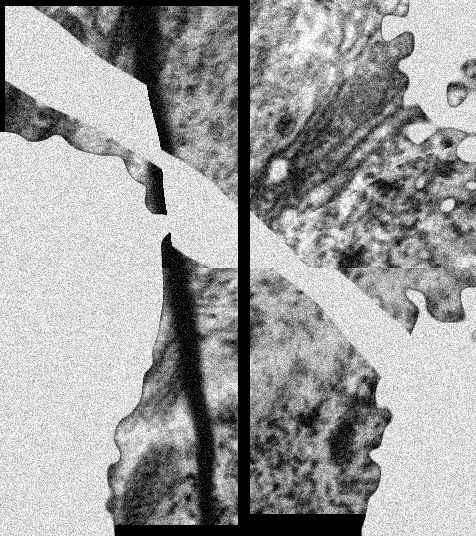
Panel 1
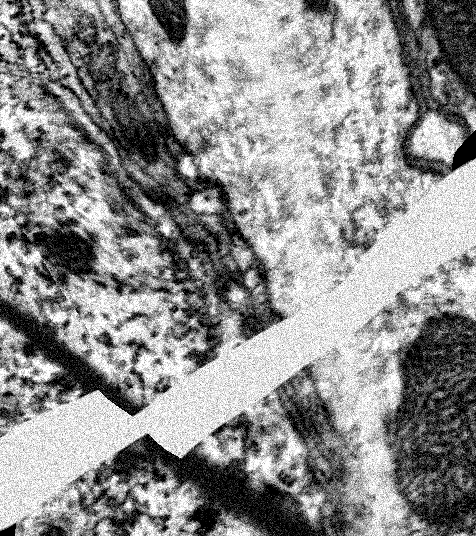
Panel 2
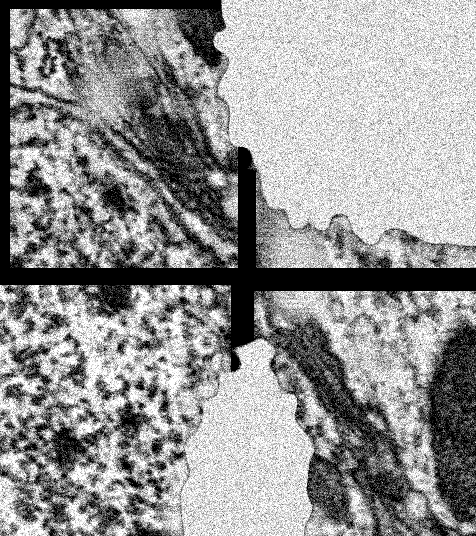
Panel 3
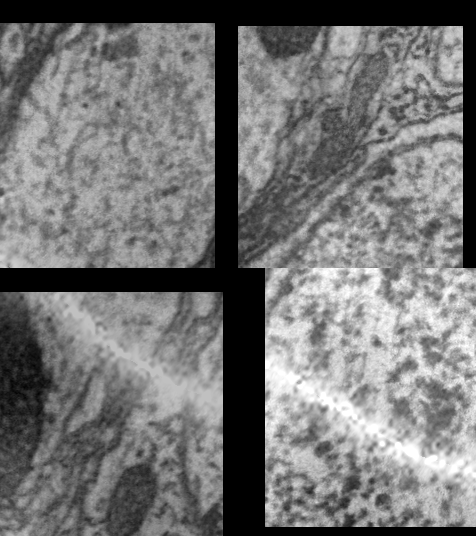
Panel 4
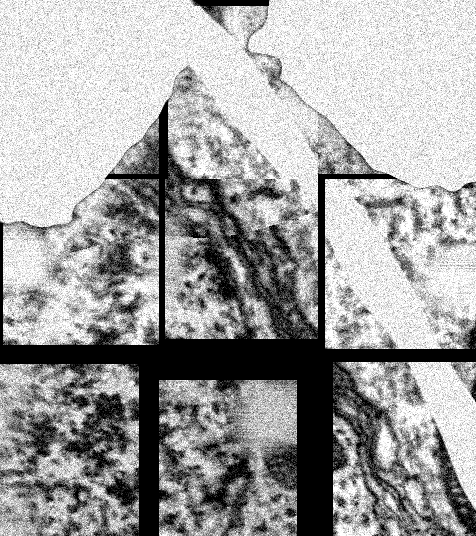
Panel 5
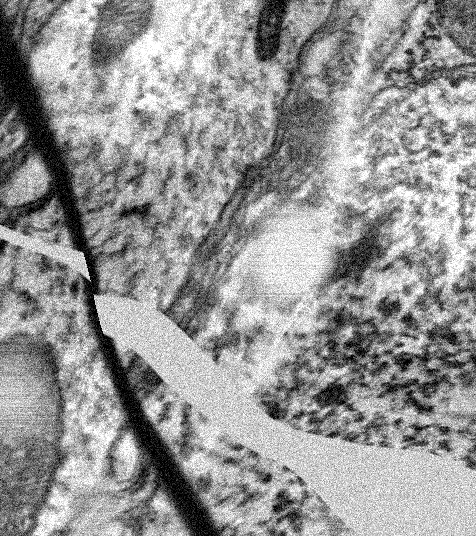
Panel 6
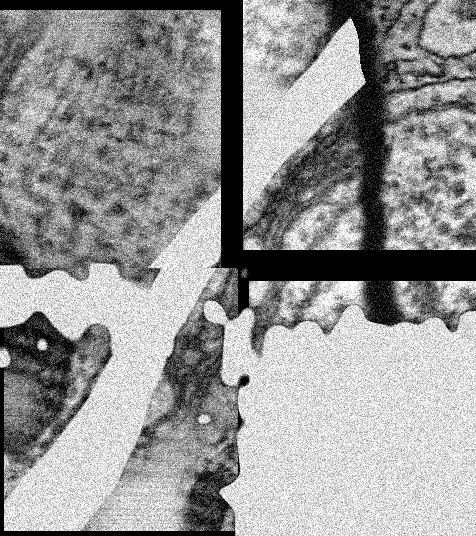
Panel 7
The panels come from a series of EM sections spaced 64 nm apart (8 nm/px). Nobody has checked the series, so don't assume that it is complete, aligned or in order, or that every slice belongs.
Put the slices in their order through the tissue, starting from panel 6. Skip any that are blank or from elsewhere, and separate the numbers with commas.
6, 5, 2, 3, 1, 4, 7

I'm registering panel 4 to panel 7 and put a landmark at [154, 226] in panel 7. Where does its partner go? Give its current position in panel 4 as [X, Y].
[154, 262]

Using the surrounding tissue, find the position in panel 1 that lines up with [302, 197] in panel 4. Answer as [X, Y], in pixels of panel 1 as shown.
[342, 136]

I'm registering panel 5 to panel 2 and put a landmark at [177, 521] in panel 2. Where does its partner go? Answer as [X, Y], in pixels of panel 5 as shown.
[102, 494]

